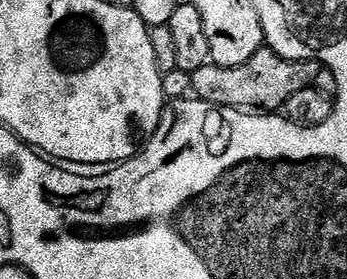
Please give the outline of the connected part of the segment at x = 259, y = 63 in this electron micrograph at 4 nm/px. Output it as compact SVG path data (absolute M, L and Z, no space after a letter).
M262 49L251 57L251 61L243 61L243 65L221 67L215 62L208 62L204 67L192 72L192 94L205 103L213 103L217 107L235 107L239 111L250 113L277 113L284 108L295 93L303 93L303 89L313 86L315 77L322 69L316 59L286 59L284 54L277 55L270 49Z

